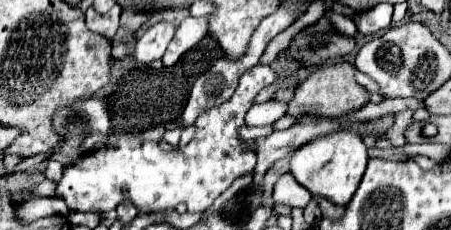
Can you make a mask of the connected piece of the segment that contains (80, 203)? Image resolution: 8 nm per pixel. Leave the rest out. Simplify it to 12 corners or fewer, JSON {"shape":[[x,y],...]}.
{"shape":[[246,72],[196,138],[164,152],[124,138],[66,168],[70,210],[208,210],[254,170],[240,138],[278,74]]}

